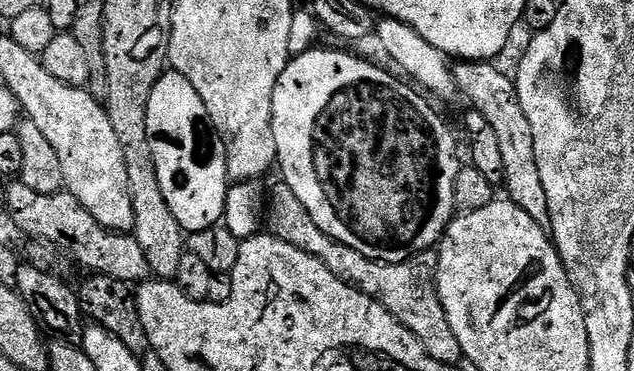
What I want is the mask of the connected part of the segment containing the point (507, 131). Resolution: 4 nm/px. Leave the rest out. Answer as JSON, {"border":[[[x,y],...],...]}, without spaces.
{"border":[[[459,61],[454,64],[455,86],[460,96],[468,99],[470,106],[488,121],[490,129],[498,138],[501,148],[502,163],[505,164],[502,190],[506,198],[515,203],[541,229],[550,232],[549,197],[545,197],[545,184],[541,182],[541,172],[537,170],[537,152],[533,149],[533,129],[521,109],[521,97],[517,97],[514,78],[506,75],[501,68],[491,61]]]}

